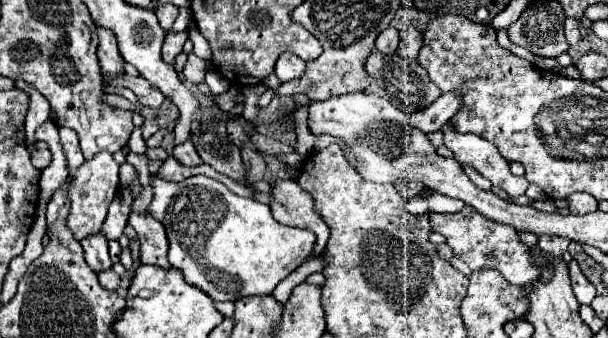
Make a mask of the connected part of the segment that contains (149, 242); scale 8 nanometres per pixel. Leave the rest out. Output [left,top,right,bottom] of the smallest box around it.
[123,149,171,269]

